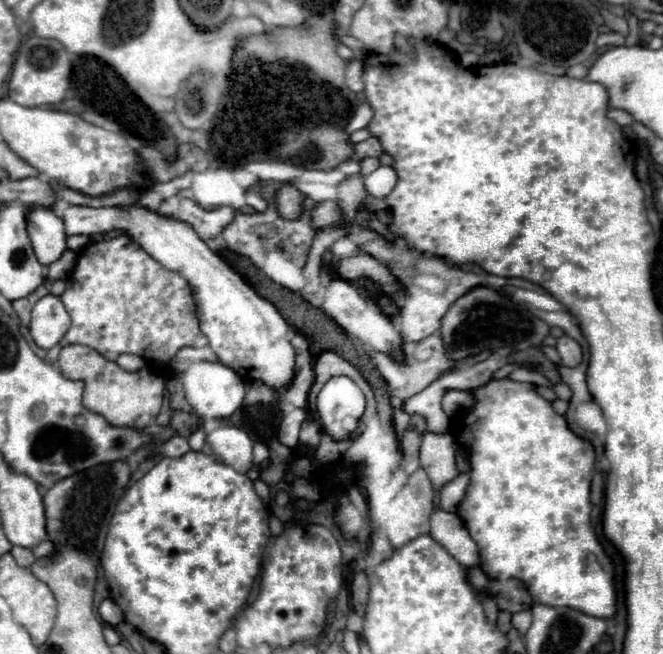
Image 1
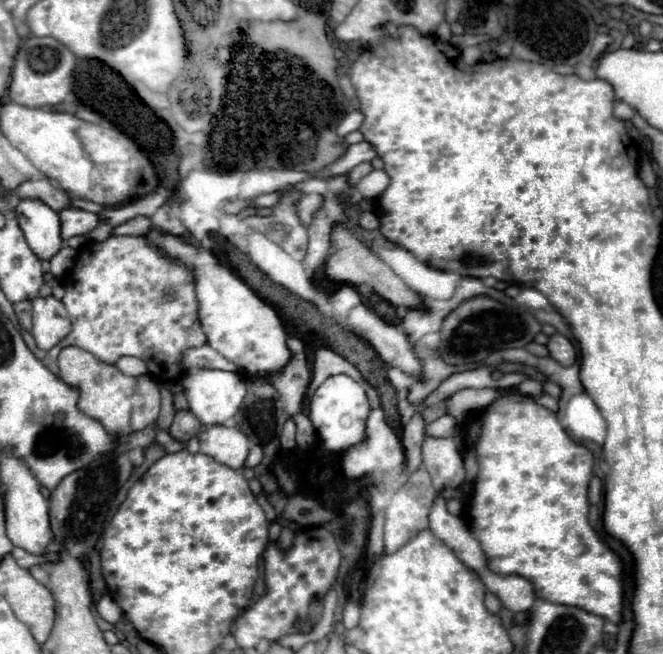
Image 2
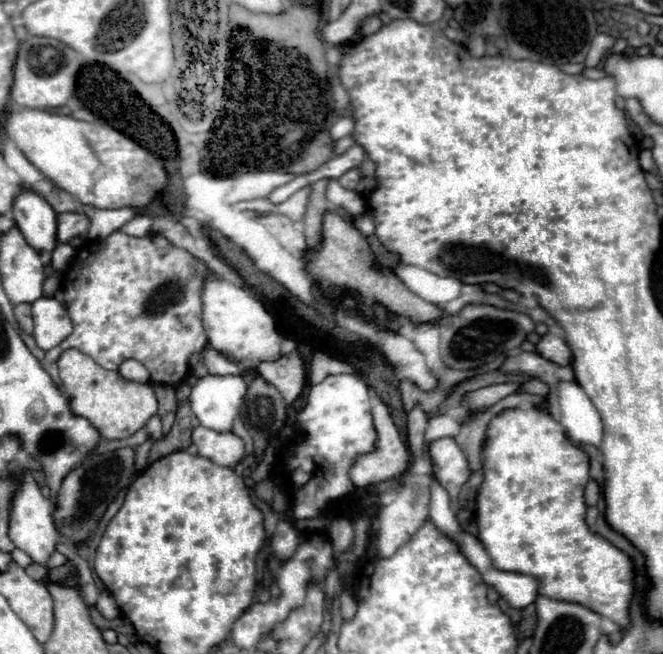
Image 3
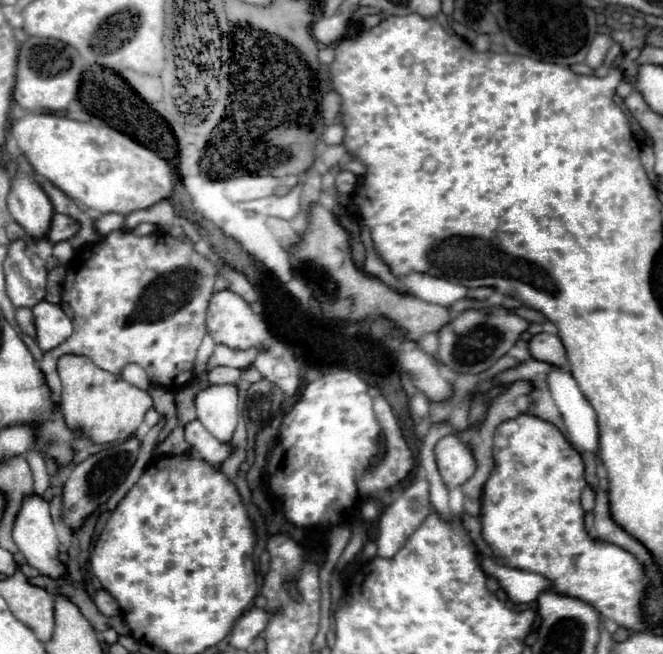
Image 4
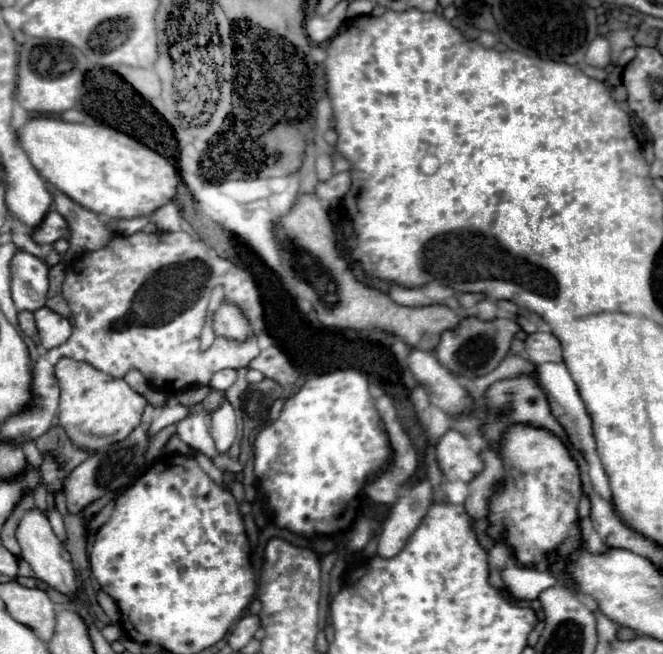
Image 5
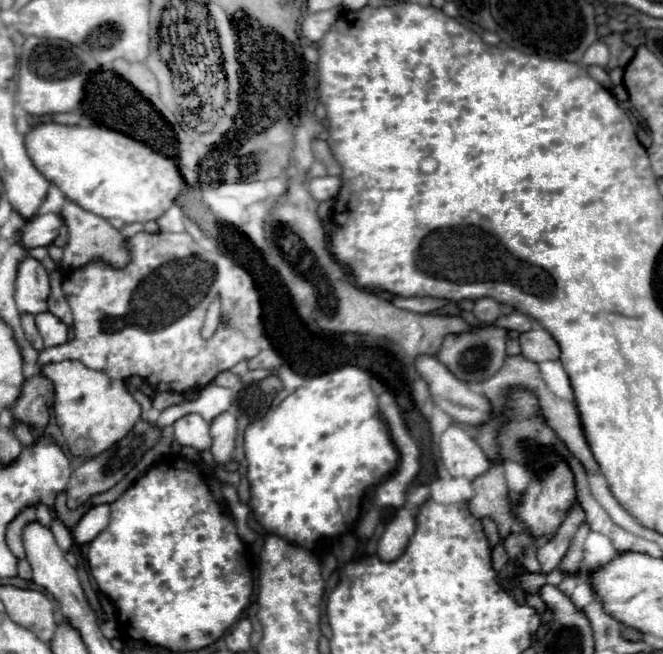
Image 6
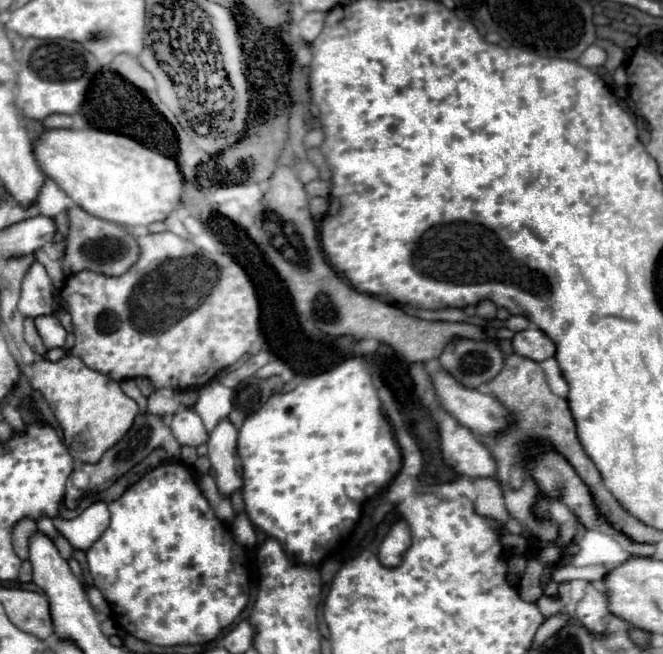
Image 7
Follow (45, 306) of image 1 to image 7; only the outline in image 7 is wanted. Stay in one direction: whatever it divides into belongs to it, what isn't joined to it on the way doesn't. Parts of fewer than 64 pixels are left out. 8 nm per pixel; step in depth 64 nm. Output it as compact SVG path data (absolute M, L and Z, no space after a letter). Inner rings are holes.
M38 316L34 318L34 324L38 328L38 334L44 340L44 346L50 348L60 348L66 342L66 330L60 324L60 320L56 316Z

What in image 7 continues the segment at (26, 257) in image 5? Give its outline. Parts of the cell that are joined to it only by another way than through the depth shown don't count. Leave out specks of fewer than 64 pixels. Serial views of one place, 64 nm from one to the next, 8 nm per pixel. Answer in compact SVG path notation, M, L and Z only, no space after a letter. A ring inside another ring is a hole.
M34 262L22 280L18 308L28 318L36 318L42 314L54 314L52 280L40 262Z

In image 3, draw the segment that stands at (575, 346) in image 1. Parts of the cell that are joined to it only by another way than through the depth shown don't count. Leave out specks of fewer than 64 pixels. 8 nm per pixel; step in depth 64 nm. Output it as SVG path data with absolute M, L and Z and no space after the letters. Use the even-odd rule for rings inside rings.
M546 334L542 336L542 340L538 342L538 354L544 356L546 360L552 360L560 366L568 366L572 364L572 350L566 344L566 340L562 336L554 336L554 334Z

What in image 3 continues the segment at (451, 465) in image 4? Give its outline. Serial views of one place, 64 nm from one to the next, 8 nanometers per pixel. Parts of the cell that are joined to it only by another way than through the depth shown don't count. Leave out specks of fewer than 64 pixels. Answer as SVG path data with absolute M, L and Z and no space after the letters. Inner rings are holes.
M440 438L428 446L432 460L432 476L444 486L452 498L458 496L462 484L470 478L466 458L454 438Z

